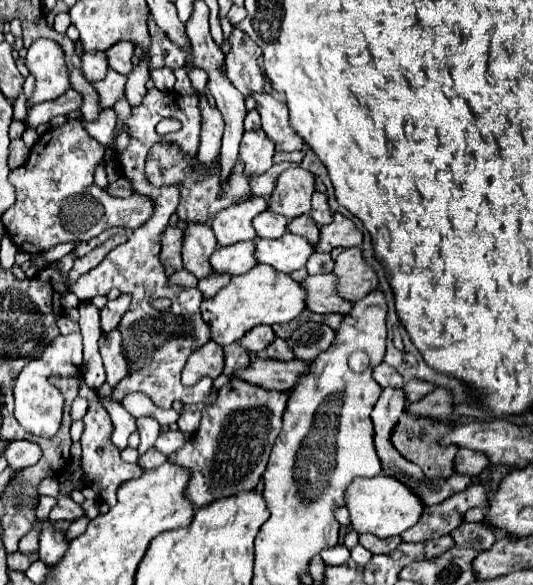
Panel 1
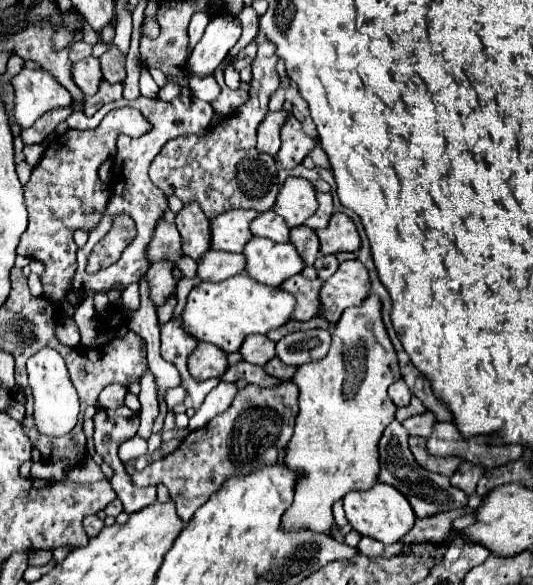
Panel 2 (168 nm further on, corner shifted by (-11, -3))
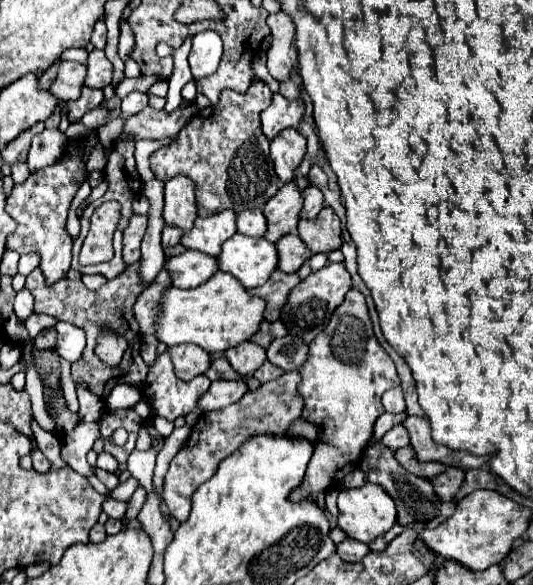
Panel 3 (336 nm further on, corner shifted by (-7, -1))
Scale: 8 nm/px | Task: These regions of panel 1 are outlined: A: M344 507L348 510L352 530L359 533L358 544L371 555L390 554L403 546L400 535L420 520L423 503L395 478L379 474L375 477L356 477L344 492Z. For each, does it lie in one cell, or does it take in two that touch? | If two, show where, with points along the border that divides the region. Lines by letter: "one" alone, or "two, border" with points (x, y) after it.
A: two, border (359, 535), (363, 532), (372, 533), (379, 538), (399, 535)

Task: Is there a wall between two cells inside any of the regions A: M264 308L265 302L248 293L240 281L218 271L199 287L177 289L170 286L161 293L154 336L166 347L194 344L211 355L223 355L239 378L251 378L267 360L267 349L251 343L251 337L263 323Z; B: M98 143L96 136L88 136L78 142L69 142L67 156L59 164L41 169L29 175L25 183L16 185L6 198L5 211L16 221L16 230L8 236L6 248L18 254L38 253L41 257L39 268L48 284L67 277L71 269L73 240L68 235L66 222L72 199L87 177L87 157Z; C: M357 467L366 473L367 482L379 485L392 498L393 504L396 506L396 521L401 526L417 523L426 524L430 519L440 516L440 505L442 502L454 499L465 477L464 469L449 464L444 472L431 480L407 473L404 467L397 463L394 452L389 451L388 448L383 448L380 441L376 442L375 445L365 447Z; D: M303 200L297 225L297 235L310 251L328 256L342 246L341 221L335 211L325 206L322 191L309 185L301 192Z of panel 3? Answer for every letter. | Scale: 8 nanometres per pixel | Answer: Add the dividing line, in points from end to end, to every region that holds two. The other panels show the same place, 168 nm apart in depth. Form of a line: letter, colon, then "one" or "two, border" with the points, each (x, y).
A: two, border (250, 340), (243, 340), (231, 346), (222, 354)
B: one
C: two, border (431, 480), (432, 491), (443, 501)
D: two, border (324, 205), (314, 218), (299, 218)

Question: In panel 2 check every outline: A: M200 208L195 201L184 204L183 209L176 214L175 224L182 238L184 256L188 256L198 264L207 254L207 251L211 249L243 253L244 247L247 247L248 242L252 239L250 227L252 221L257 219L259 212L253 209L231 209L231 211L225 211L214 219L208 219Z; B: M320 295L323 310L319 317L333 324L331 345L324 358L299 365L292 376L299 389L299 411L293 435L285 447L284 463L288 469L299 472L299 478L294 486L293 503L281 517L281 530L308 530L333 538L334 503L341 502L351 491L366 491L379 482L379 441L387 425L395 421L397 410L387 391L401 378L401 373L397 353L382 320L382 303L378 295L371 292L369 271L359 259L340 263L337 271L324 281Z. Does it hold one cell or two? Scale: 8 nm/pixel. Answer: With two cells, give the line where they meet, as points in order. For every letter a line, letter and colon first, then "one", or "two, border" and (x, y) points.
A: two, border (211, 219), (211, 234), (211, 248)
B: two, border (370, 291), (359, 304), (347, 308), (333, 324)

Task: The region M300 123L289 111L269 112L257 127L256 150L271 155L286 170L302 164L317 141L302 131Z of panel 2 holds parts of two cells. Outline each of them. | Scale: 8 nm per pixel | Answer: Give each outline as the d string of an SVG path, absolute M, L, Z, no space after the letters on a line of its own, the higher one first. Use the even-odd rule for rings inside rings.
M286 110L269 112L260 126L257 127L256 150L261 154L271 155L277 158L281 147L281 129L290 116L291 112Z
M293 114L287 117L281 129L281 147L276 161L281 168L291 170L302 164L308 153L315 147L317 141L301 128L299 118Z

